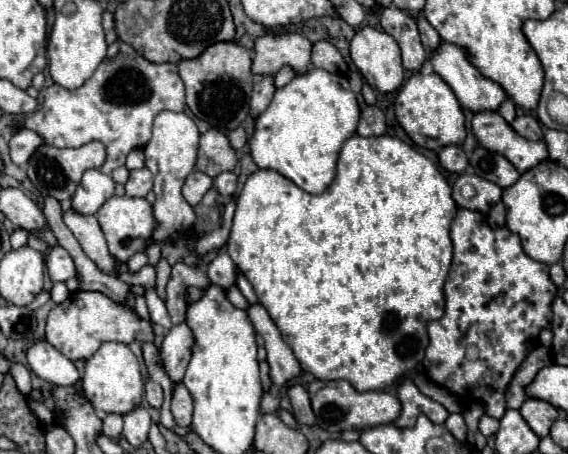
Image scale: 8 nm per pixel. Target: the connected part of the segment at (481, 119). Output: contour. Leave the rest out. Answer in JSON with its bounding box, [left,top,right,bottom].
[471,111,549,173]

